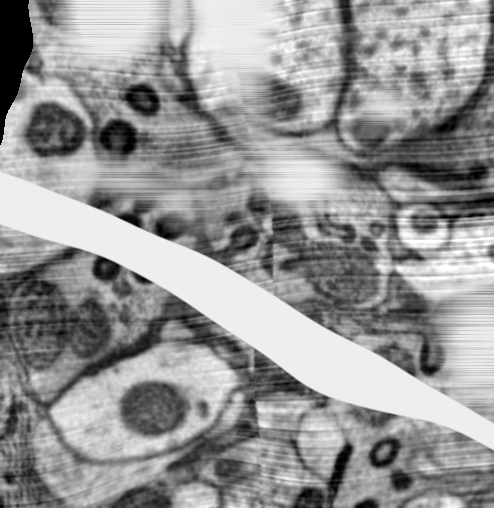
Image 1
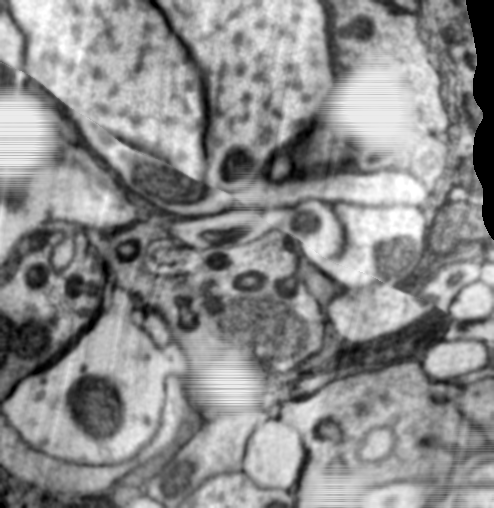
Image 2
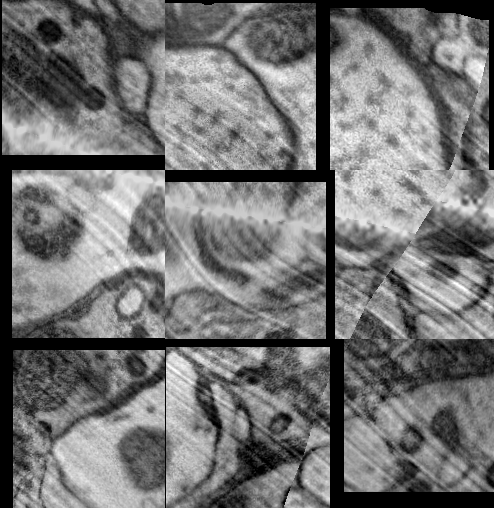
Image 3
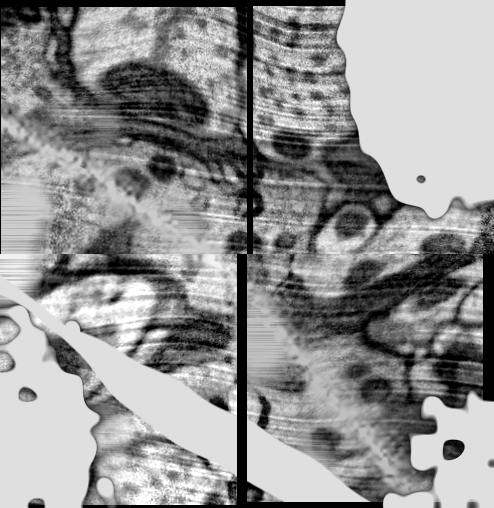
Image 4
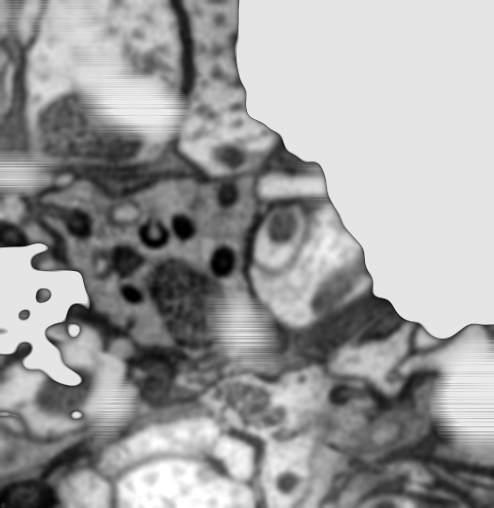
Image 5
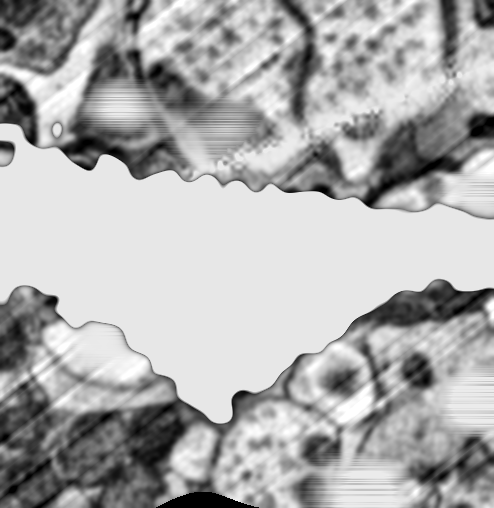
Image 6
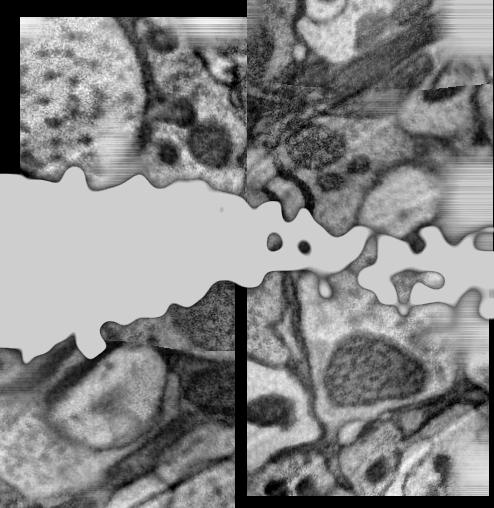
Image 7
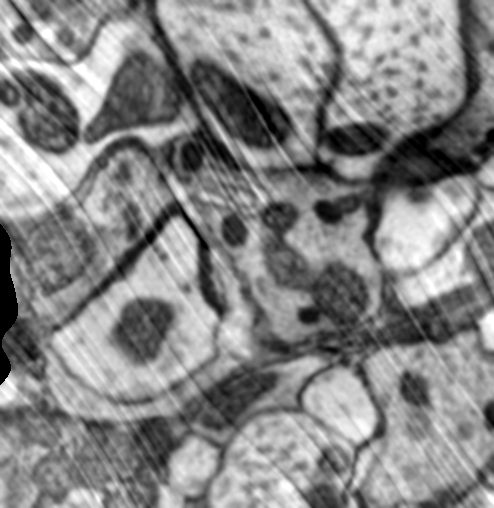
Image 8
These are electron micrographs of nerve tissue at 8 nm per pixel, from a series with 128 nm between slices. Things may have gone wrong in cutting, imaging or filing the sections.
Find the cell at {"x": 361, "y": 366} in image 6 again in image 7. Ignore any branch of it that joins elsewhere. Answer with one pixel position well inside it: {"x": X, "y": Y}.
{"x": 291, "y": 201}

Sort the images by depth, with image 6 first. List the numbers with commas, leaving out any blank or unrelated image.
6, 8, 3, 2, 1, 4, 5, 7

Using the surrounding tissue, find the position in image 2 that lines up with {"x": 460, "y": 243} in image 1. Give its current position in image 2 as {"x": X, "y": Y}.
{"x": 345, "y": 240}

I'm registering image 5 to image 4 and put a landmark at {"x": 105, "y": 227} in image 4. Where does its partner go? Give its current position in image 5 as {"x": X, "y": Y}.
{"x": 45, "y": 265}

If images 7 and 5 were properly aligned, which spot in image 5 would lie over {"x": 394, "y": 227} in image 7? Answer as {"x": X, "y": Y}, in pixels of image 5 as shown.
{"x": 333, "y": 469}

